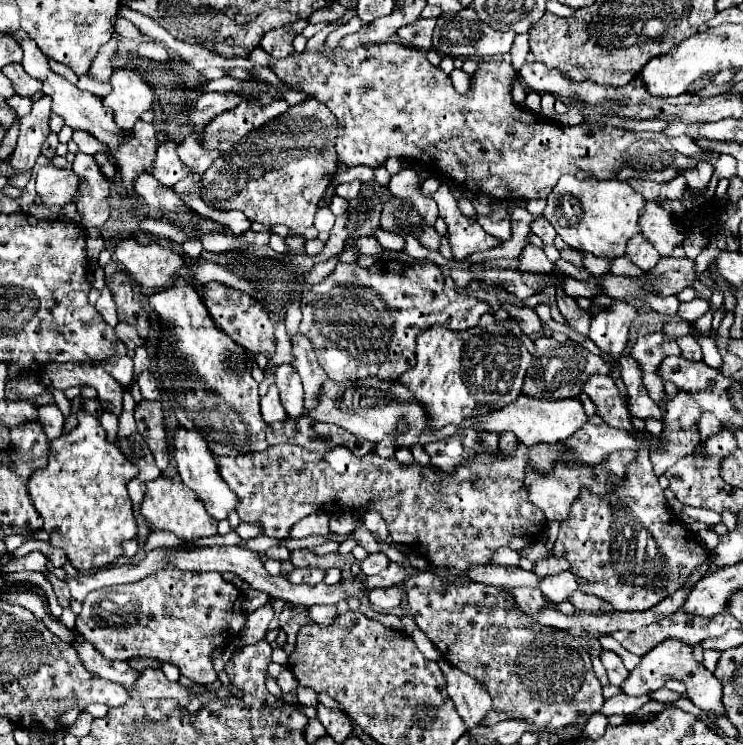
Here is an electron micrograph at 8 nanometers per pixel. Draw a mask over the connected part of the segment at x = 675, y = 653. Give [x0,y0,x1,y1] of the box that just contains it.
[622,641,726,717]

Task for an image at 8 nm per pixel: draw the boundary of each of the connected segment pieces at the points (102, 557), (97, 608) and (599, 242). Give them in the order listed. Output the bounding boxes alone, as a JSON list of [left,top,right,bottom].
[[28,411,138,573],[76,569,242,685],[544,175,644,257]]

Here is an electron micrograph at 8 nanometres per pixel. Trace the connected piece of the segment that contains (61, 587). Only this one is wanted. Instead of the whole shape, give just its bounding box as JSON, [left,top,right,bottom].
[46,575,70,607]

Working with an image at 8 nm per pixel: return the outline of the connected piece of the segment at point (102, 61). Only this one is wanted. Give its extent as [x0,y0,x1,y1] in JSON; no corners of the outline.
[90,37,118,81]

